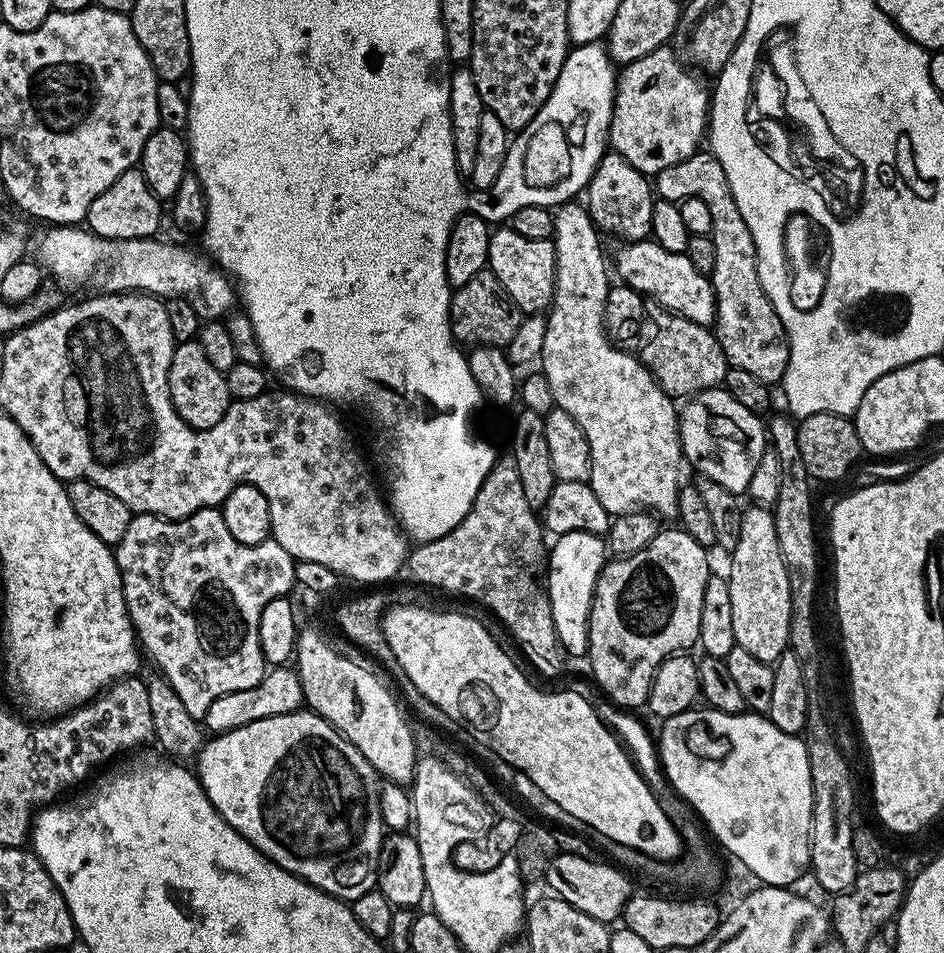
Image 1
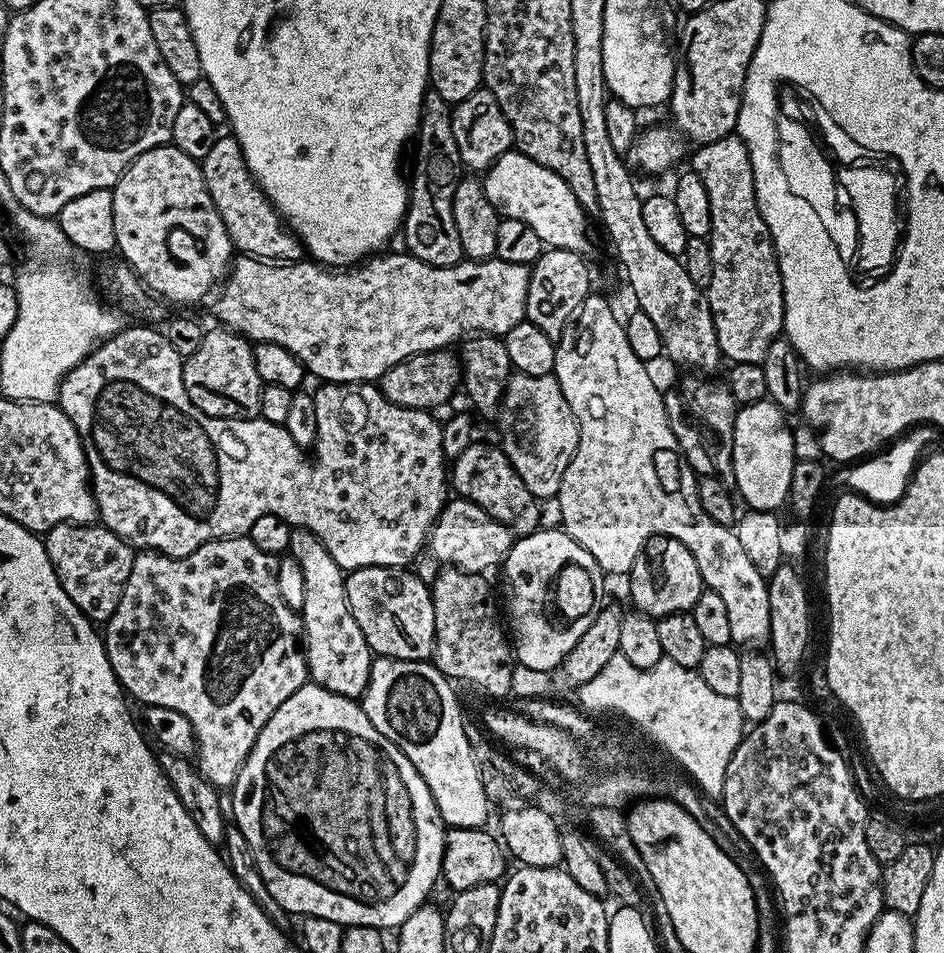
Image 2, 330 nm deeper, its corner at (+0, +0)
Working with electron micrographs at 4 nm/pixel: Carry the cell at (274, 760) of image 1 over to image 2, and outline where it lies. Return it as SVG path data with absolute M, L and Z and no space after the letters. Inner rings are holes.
M311 682L303 684L298 691L290 694L290 698L286 698L286 702L282 702L282 706L274 710L270 722L262 726L246 762L238 770L230 795L232 795L231 819L242 830L242 834L246 834L246 842L250 842L250 850L254 850L258 870L266 882L266 890L270 890L274 902L278 902L278 906L282 906L289 914L297 912L297 917L300 918L306 916L330 918L330 922L338 922L345 926L357 924L381 930L389 930L388 928L396 930L402 922L406 922L406 918L410 918L410 914L414 914L414 910L422 907L427 901L424 899L431 894L436 880L438 884L441 879L440 867L444 853L446 825L440 816L436 800L430 794L422 774L418 774L418 770L410 762L410 758L406 758L406 754L402 754L402 750L398 750L398 746L394 746L394 742L386 738L386 734L377 730L374 722L366 718L363 707L353 697L339 696Z

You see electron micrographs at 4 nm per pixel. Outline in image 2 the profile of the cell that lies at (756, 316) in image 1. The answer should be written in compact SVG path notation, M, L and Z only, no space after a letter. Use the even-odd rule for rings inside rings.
M735 134L699 145L695 151L690 168L698 174L698 178L702 178L702 186L706 186L706 195L710 197L710 243L714 258L714 278L710 278L706 295L710 314L714 318L714 330L718 334L720 354L732 364L763 364L766 350L770 350L770 342L781 339L784 330L784 287L772 235L758 210L750 154L746 150L746 142L742 142L742 138Z

